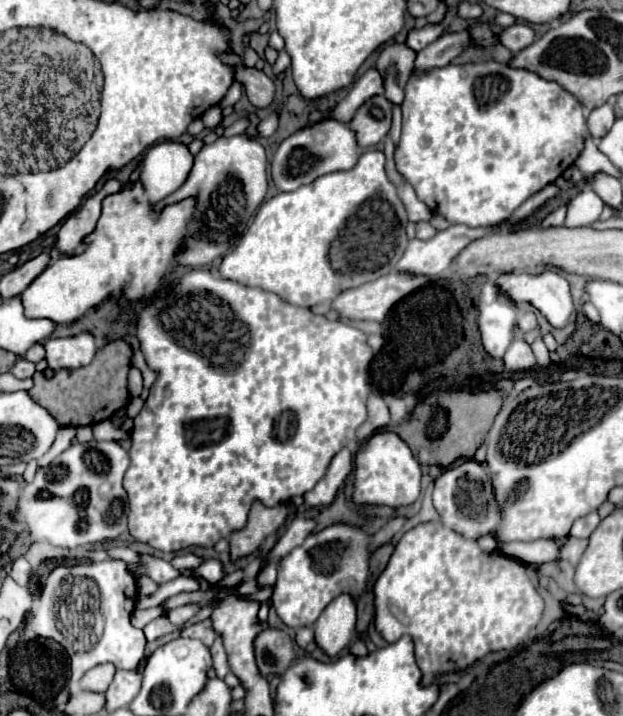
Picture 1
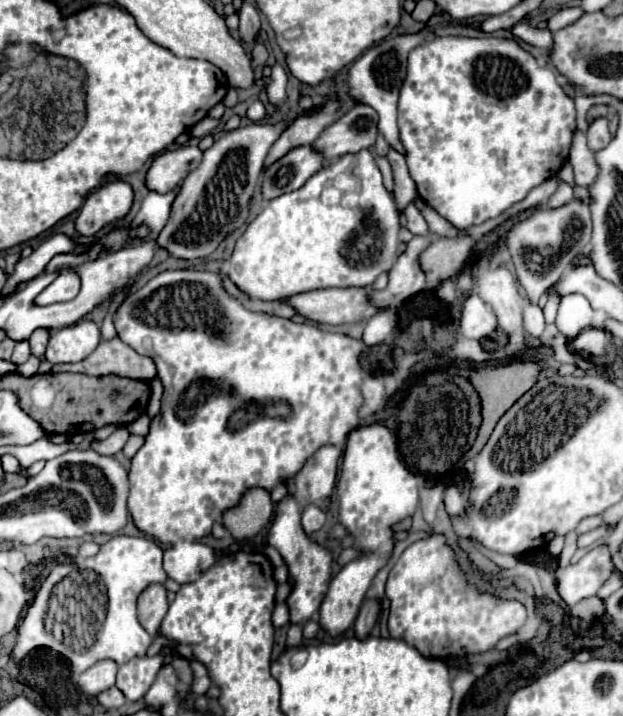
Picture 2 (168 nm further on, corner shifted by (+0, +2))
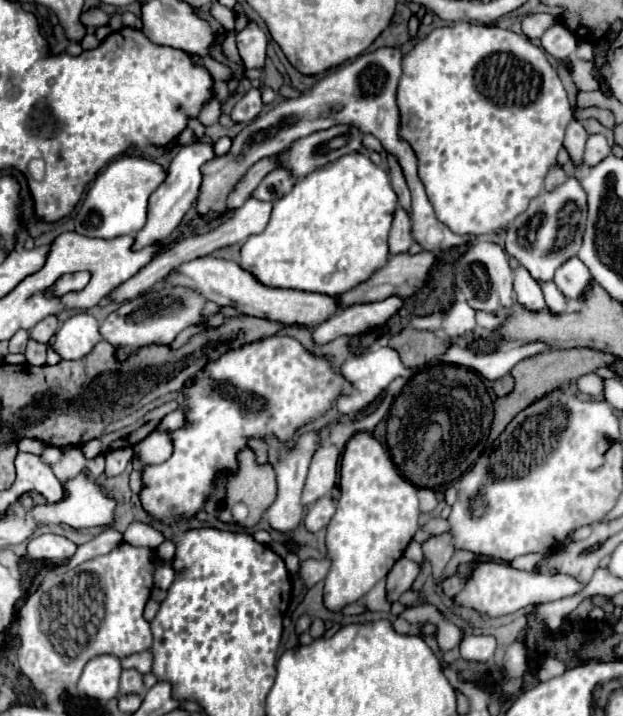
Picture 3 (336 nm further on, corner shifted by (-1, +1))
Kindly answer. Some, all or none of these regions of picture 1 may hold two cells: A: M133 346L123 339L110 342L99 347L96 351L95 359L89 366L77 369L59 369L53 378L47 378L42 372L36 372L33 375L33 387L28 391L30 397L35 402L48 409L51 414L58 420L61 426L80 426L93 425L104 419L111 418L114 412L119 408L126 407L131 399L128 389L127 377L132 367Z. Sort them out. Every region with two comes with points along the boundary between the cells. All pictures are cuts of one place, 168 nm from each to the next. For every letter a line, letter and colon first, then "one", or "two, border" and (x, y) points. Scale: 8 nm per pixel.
A: one

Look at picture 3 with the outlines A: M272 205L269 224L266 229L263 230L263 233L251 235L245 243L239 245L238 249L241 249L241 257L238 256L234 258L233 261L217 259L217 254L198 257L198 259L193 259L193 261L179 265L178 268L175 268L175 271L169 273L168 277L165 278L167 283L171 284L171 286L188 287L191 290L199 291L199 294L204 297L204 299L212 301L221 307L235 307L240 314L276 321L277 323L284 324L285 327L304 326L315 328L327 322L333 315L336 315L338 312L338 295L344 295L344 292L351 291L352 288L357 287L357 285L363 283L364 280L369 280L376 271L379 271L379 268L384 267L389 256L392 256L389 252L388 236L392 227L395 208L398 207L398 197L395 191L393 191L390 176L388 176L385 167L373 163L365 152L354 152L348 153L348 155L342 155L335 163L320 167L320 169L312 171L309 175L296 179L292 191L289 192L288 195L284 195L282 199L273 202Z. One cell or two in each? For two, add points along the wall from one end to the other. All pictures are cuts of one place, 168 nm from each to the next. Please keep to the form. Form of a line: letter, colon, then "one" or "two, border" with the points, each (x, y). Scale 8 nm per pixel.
A: two, border (237, 258), (238, 263), (243, 268), (268, 286), (323, 292), (336, 297)

